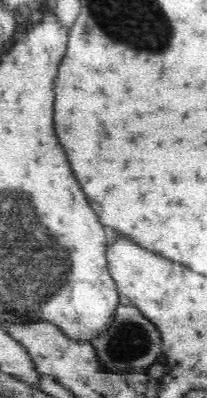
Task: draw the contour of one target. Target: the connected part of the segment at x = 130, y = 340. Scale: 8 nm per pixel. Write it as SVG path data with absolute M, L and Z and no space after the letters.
M133 304L116 305L112 310L111 324L88 342L104 374L125 374L133 369L146 371L162 353L162 338L158 328Z

